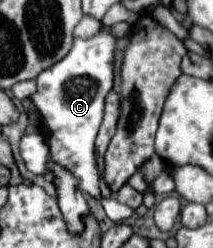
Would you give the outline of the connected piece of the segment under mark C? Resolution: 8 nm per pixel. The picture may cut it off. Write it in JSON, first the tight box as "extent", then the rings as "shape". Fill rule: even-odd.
{"extent":[31,26,117,198],"shape":[[[107,26],[91,38],[75,38],[71,52],[61,62],[37,76],[37,92],[31,96],[51,132],[47,134],[51,158],[55,158],[55,162],[61,166],[67,166],[67,170],[79,178],[79,188],[89,192],[93,198],[101,198],[101,176],[95,166],[95,136],[103,120],[105,96],[113,88],[115,44],[117,38]]]}

